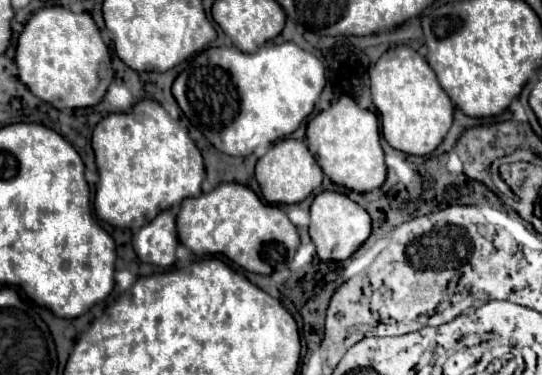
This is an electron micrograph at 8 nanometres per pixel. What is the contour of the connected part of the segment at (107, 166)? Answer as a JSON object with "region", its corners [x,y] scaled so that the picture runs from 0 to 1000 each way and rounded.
{"region":[[[260,264],[245,280],[242,301],[205,301],[190,312],[168,365],[168,392],[183,451],[183,499],[175,520],[179,579],[212,605],[256,611],[282,589],[282,579],[323,541],[334,541],[341,525],[371,520],[371,483],[378,472],[371,403],[338,344],[290,269]]]}

